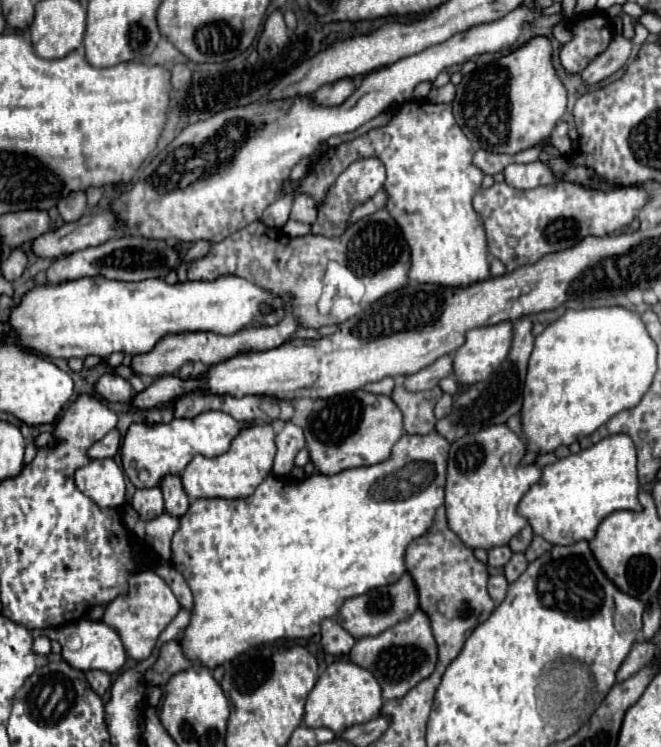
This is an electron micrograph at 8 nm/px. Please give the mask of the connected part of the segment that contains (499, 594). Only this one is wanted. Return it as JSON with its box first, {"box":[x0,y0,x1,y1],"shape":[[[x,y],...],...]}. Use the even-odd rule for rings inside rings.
{"box":[489,574,507,604],"shape":[[[495,574],[489,578],[489,596],[495,600],[495,604],[501,604],[507,594],[507,580],[503,574]]]}

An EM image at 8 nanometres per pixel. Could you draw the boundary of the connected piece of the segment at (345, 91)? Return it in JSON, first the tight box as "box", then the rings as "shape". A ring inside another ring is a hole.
{"box":[313,78,353,106],"shape":[[[341,78],[333,84],[321,86],[313,94],[313,98],[317,98],[317,102],[321,102],[321,106],[339,106],[341,102],[345,102],[345,98],[349,98],[349,94],[353,94],[353,80]]]}

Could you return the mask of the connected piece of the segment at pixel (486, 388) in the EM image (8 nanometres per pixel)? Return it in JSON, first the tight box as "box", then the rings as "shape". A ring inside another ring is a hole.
{"box":[435,316,533,442],"shape":[[[521,316],[519,320],[513,322],[513,340],[511,340],[511,350],[509,350],[505,362],[499,366],[499,370],[495,374],[489,376],[489,380],[477,382],[477,384],[469,386],[465,392],[461,392],[459,396],[455,396],[453,414],[443,420],[437,420],[435,430],[441,436],[445,436],[449,442],[453,442],[465,434],[483,430],[485,426],[503,424],[509,416],[513,416],[521,410],[523,382],[525,382],[525,374],[527,374],[527,362],[529,362],[529,356],[533,350],[531,328],[533,328],[533,320],[529,316]]]}

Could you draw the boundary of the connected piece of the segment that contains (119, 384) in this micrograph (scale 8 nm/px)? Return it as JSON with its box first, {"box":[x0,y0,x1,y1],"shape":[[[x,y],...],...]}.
{"box":[95,374,133,402],"shape":[[[103,374],[95,382],[95,392],[109,402],[129,402],[129,398],[133,396],[131,386],[121,376],[115,374]]]}

